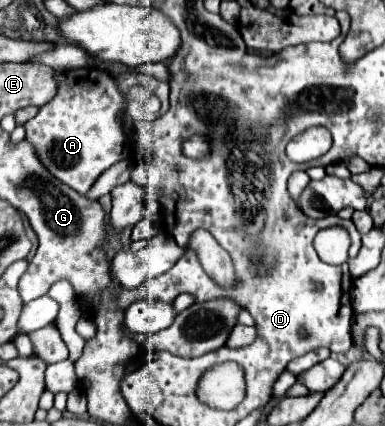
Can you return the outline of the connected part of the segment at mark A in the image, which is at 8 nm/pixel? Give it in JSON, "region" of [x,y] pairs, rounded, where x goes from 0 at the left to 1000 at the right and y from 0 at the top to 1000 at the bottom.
{"region":[[[200,160],[187,167],[156,167],[151,171],[151,214],[140,232],[130,232],[119,246],[104,251],[99,270],[78,279],[62,303],[68,303],[68,331],[94,350],[94,364],[104,383],[161,430],[187,439],[192,448],[223,458],[244,425],[296,383],[327,373],[338,364],[338,331],[317,308],[312,270],[332,251],[332,228],[312,214],[306,195],[296,181],[265,162]]]}

